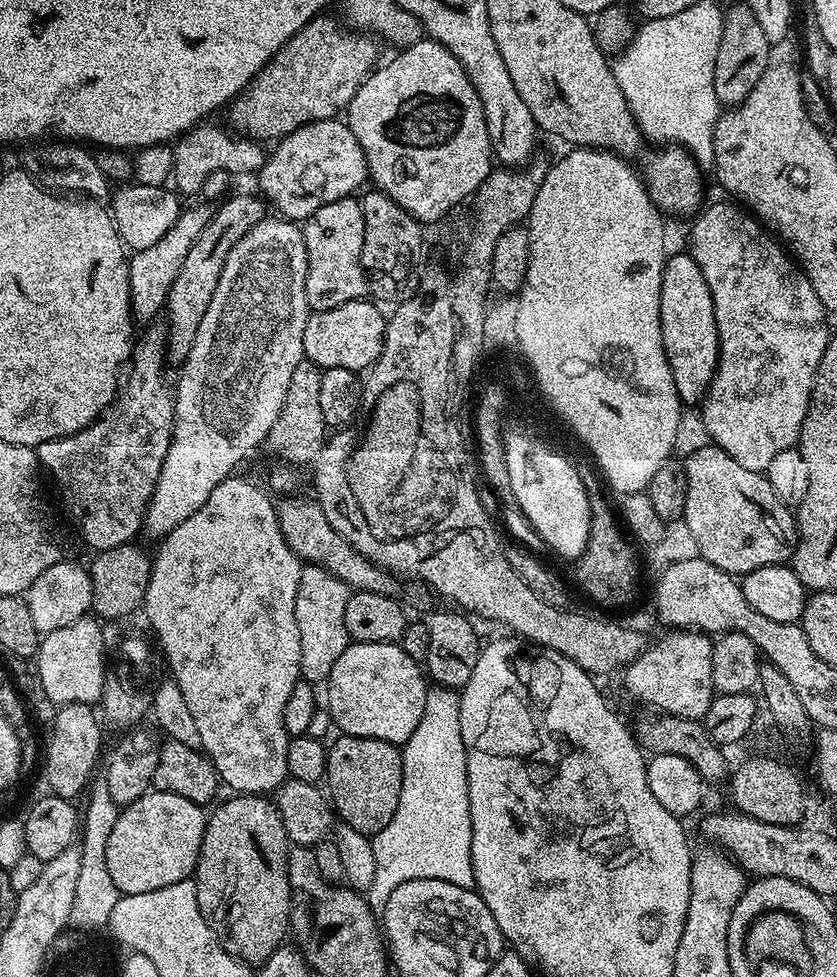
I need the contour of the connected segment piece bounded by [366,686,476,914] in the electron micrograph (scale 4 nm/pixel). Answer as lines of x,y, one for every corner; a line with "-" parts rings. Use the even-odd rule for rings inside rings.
433,687
426,698
426,710
422,710
422,722
418,722
418,730
410,734
410,738
402,746
404,754
404,773
402,774
402,798
398,798
398,810
394,810
394,818
390,818
390,826
386,826
377,836
371,837
374,858
377,859
377,870
373,885
367,890
366,899
373,912
380,914
390,894
402,882
411,880
441,880
463,888
475,885
472,869
472,823
470,822
470,798
468,797
468,759
466,746
462,742
462,718
460,717
460,692
451,688

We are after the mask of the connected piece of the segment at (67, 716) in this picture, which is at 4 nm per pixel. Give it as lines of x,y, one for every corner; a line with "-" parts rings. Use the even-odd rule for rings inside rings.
62,704
55,709
56,717
52,720
52,737
48,740
48,749
43,749
44,780
48,783
47,791
63,800
75,801
80,791
93,783
92,771
96,768
96,759
100,756
100,747
104,744
104,736
100,733
100,720
97,709
90,704

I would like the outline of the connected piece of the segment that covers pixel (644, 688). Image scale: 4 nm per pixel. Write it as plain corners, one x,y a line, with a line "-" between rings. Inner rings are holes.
672,630
667,635
665,640
658,641
653,648
651,645
644,655
628,665
623,673
624,684
634,699
649,704
657,713
703,721
714,699
713,641
692,630

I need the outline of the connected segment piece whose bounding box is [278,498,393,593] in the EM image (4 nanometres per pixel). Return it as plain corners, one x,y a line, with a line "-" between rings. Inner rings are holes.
284,498
279,501
278,511
280,514
280,525
282,526
286,542
293,550
296,551
297,556
301,561
309,564
319,564
333,572
340,580
345,580
353,589
361,592
387,592
391,593
393,577
385,572
383,568
379,568
373,560
368,560
363,556
357,548
352,547
344,537
339,536
334,530
334,526
330,526
330,522
326,518
326,514
320,509
319,503
308,500
288,500
292,498

